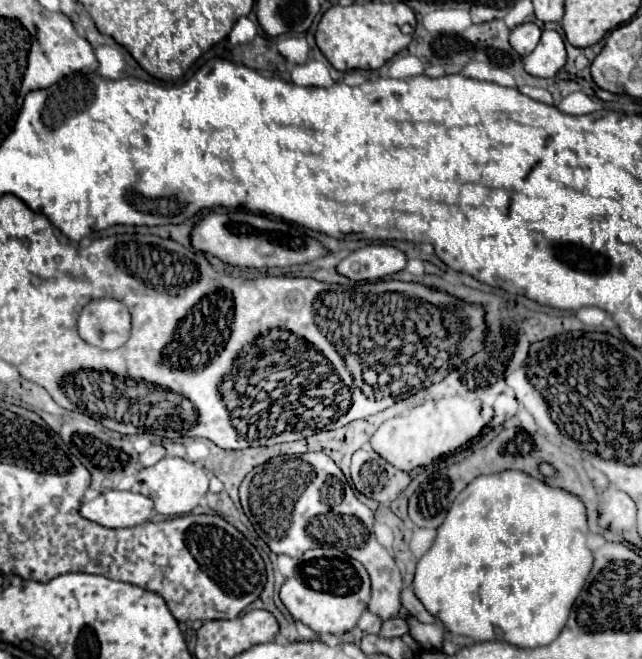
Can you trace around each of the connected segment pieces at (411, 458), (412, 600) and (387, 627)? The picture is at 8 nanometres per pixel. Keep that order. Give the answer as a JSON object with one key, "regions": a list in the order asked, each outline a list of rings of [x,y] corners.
{"regions":[[[[440,398],[424,402],[402,416],[386,420],[370,438],[372,448],[398,470],[410,472],[418,466],[428,466],[444,454],[452,454],[468,440],[478,436],[482,428],[492,420],[494,410],[480,400],[468,398]]],[[[404,588],[404,590],[402,590],[402,606],[404,606],[414,618],[418,618],[420,622],[426,622],[426,624],[436,622],[436,618],[434,618],[434,616],[422,606],[422,602],[416,598],[416,594],[414,594],[412,588]]],[[[392,618],[392,620],[386,620],[382,624],[382,630],[380,630],[380,636],[384,638],[396,638],[396,636],[404,636],[408,632],[408,622],[404,618]]]]}

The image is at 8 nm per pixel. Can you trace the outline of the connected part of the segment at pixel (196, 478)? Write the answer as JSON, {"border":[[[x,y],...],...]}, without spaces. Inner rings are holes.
{"border":[[[166,456],[160,462],[156,462],[154,466],[140,470],[138,480],[132,486],[132,492],[140,492],[140,494],[152,498],[154,510],[158,514],[182,516],[182,514],[190,514],[200,504],[204,494],[208,492],[208,474],[200,464]]]}

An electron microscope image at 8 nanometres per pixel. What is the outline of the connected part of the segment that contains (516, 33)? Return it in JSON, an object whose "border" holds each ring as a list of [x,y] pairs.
{"border":[[[532,22],[520,24],[510,32],[510,46],[520,56],[528,56],[536,48],[536,44],[540,40],[540,34],[542,34],[542,30],[536,24],[532,24]]]}

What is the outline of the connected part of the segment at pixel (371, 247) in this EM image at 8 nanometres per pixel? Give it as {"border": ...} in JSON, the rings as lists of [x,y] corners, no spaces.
{"border":[[[368,244],[336,266],[336,270],[350,280],[378,280],[404,268],[406,254],[388,244]]]}

